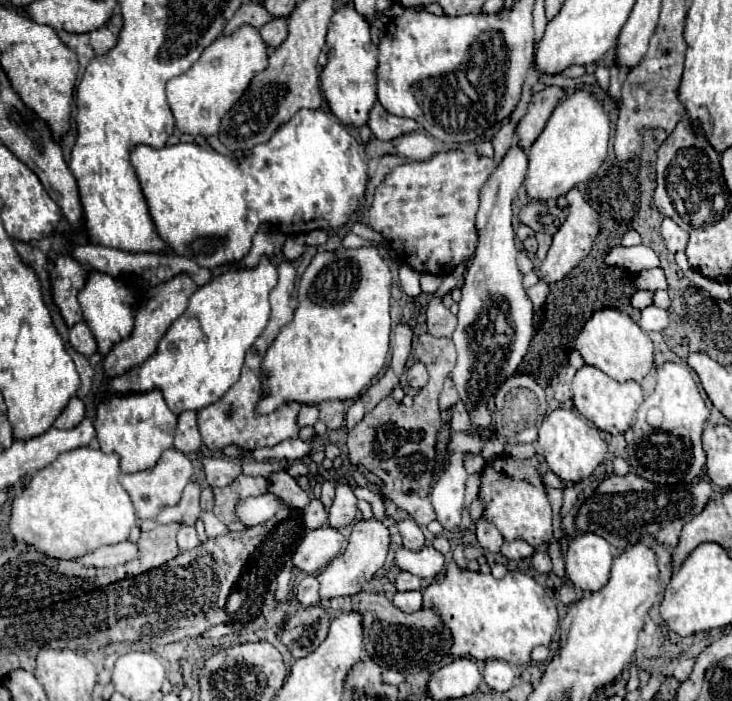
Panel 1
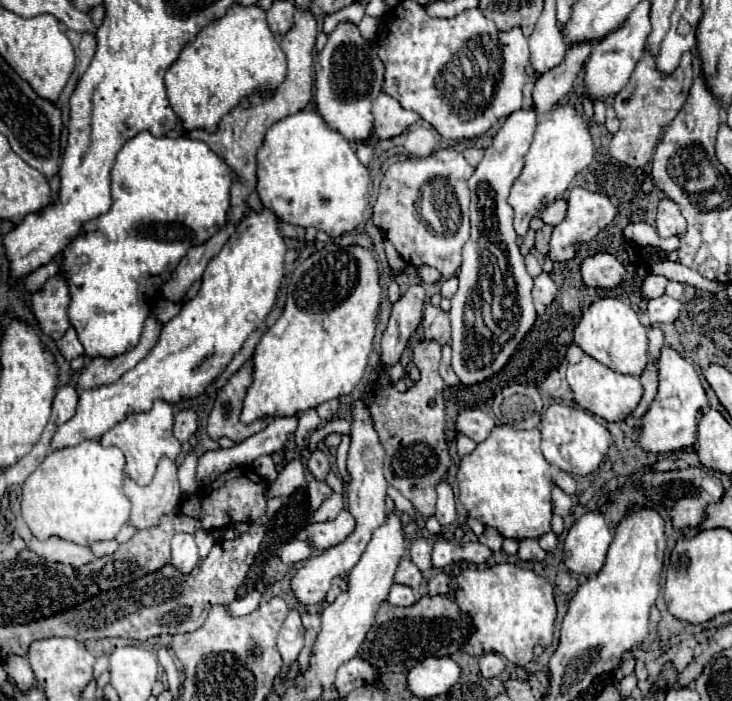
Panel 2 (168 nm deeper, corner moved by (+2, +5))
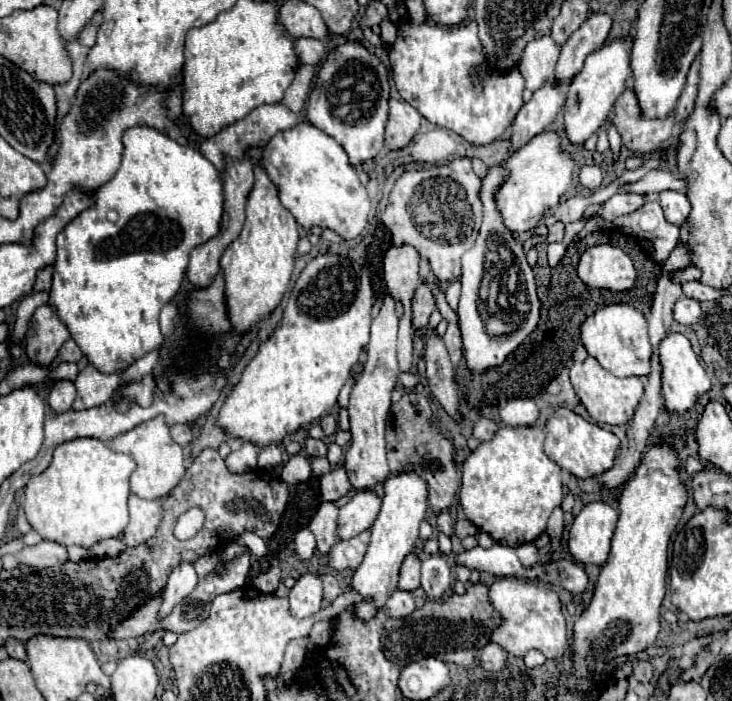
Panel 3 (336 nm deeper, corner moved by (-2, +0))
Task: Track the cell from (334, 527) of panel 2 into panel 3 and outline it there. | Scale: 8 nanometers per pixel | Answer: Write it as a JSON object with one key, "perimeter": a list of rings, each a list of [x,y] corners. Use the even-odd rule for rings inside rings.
{"perimeter":[[[359,491],[349,505],[343,505],[339,509],[339,539],[351,539],[359,535],[361,531],[369,529],[373,521],[377,519],[381,509],[381,497],[371,491]]]}

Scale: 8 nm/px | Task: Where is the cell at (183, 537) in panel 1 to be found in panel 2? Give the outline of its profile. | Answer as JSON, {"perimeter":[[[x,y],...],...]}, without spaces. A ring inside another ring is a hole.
{"perimeter":[[[175,534],[171,540],[171,552],[173,552],[173,566],[177,566],[183,574],[189,574],[193,566],[199,560],[197,544],[191,534]]]}

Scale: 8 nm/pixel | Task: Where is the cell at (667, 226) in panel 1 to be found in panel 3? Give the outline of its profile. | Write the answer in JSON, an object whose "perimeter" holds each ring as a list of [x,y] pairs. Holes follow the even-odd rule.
{"perimeter":[[[661,191],[659,193],[659,205],[663,207],[663,213],[665,213],[665,219],[673,225],[681,225],[685,223],[685,219],[689,217],[689,199],[685,193],[679,193],[679,191]]]}

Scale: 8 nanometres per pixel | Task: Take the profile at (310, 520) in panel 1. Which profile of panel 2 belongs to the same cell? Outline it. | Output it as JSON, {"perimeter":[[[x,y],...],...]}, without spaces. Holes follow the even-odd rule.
{"perimeter":[[[311,480],[309,482],[309,504],[311,504],[311,510],[315,512],[319,506],[321,506],[321,502],[325,500],[325,498],[329,498],[331,496],[331,488],[325,484],[325,482],[319,482],[319,480]]]}

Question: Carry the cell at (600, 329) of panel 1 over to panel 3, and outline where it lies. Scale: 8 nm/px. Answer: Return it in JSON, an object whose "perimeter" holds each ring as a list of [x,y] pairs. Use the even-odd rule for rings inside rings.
{"perimeter":[[[607,305],[595,311],[581,325],[581,341],[591,357],[595,357],[601,367],[611,371],[617,377],[645,377],[649,375],[651,361],[651,343],[647,335],[647,321],[641,311],[631,305]]]}

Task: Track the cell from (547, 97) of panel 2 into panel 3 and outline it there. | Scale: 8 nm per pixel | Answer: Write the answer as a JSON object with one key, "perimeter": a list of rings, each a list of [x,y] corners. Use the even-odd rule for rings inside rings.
{"perimeter":[[[591,13],[581,23],[581,27],[567,39],[567,43],[561,47],[561,55],[555,69],[555,79],[559,83],[571,81],[583,69],[585,57],[605,43],[611,31],[611,23],[611,15]]]}

